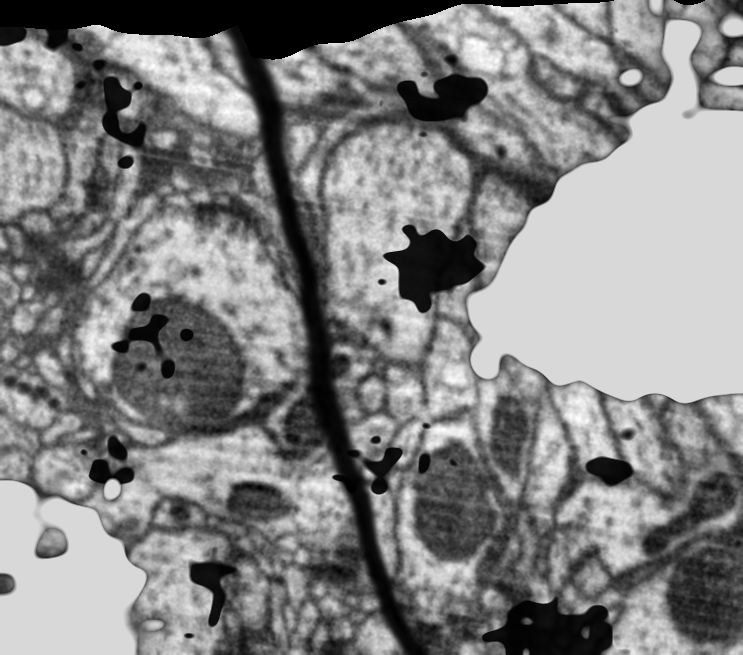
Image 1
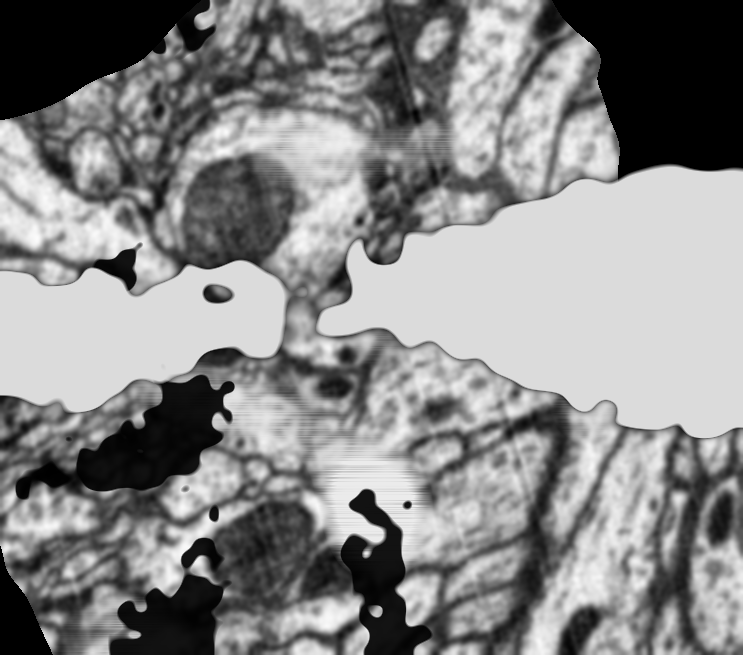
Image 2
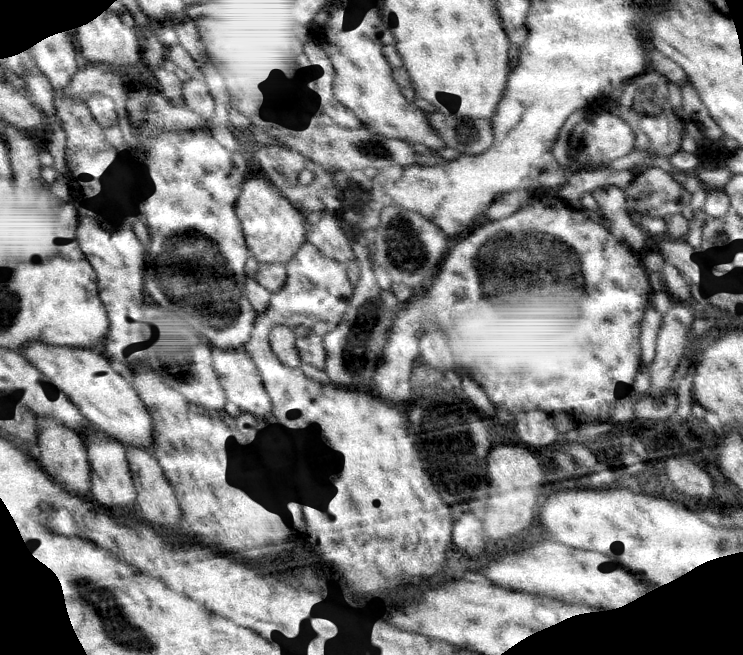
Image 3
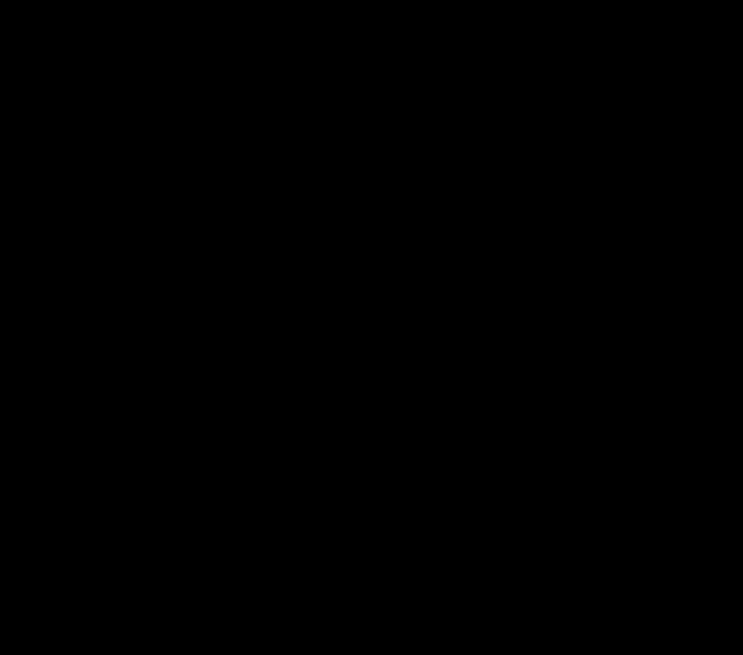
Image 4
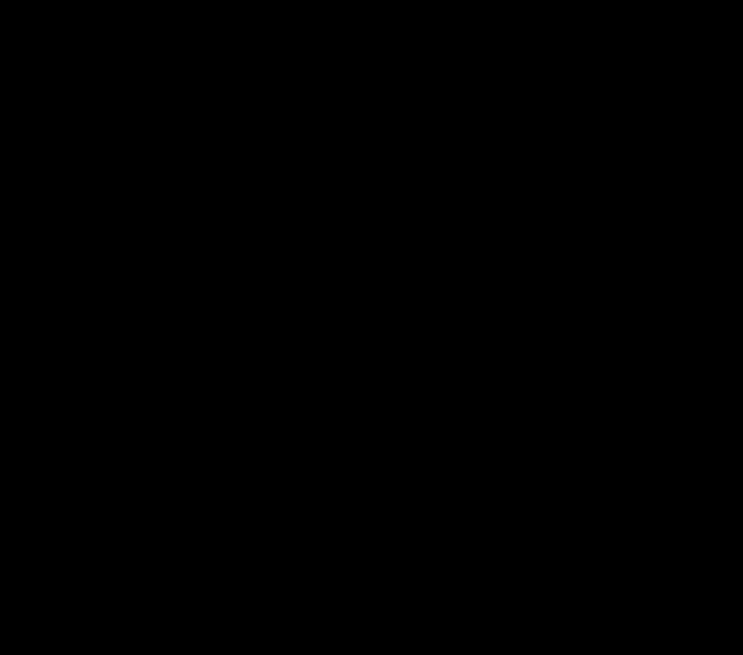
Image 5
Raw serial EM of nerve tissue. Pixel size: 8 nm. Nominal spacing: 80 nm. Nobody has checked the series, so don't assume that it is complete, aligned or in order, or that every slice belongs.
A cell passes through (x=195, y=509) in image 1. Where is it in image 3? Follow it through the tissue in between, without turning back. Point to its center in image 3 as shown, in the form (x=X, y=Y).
(x=471, y=136)

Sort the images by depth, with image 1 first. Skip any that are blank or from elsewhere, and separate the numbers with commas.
1, 2, 3

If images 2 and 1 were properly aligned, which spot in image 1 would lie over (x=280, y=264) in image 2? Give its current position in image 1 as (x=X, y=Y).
(x=254, y=345)

